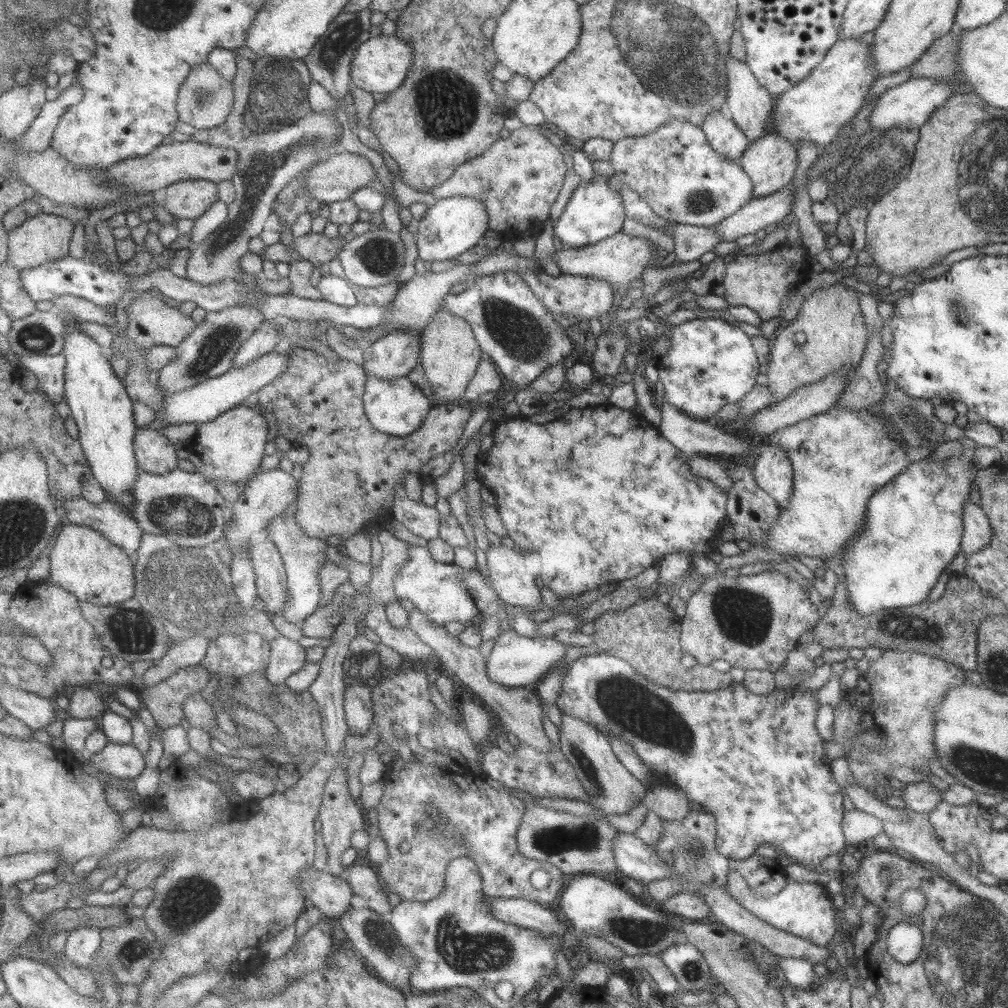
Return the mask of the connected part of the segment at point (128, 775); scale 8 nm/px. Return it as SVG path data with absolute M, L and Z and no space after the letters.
M109 743L100 753L88 754L100 771L117 778L132 780L145 768L145 755L129 744Z

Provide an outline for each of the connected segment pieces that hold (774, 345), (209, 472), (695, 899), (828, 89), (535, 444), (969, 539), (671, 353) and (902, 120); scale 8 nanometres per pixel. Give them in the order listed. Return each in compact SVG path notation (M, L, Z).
M840 280L831 284L828 289L822 287L815 290L802 302L796 317L786 322L772 338L766 372L768 380L766 385L772 395L767 405L782 401L795 389L822 379L831 371L846 373L849 367L853 369L857 366L868 339L867 325L859 306L859 293L840 283Z
M246 403L229 409L211 422L202 423L196 440L196 453L191 458L195 470L211 478L211 482L219 479L230 484L247 480L249 474L261 466L265 444L271 440L269 424L263 413L262 406L251 407Z
M681 892L658 905L660 910L683 920L696 921L710 915L709 907L701 895Z
M864 34L861 38L838 39L831 49L827 50L821 63L812 68L803 81L775 98L769 131L780 134L795 148L801 144L801 141L811 141L811 144L815 144L819 149L831 144L840 128L849 122L864 105L867 91L875 83L876 68L873 66L871 54L869 54L870 38L871 34Z
M600 404L594 406L586 406L582 409L579 407L573 408L563 408L562 413L556 419L553 419L549 422L545 422L544 424L533 424L530 421L527 421L527 417L523 417L522 415L513 416L511 418L505 418L505 420L498 422L495 424L494 430L492 431L493 437L493 445L489 451L482 449L481 455L478 459L477 471L479 475L477 476L477 480L481 481L483 485L489 487L489 490L493 492L495 495L495 504L497 504L496 510L498 516L500 517L501 524L503 524L503 528L505 528L506 536L513 541L514 545L519 547L523 552L527 550L527 552L535 552L535 554L539 554L539 558L541 558L541 574L545 576L545 588L549 588L552 590L558 598L563 598L564 596L573 596L583 594L585 591L595 590L598 586L605 585L608 583L617 583L617 582L625 582L626 580L633 580L638 577L640 573L645 571L646 568L657 566L658 562L665 557L667 554L671 554L671 552L675 551L685 551L689 552L689 555L708 555L708 551L713 551L716 549L715 546L715 538L717 538L717 532L719 532L719 525L721 522L726 519L726 494L724 490L719 489L714 482L711 480L707 480L707 478L698 477L696 474L693 474L688 467L688 462L686 457L680 450L677 450L670 442L667 442L665 438L660 435L660 432L656 427L654 427L648 421L645 421L641 413L634 413L632 410L621 410L611 404Z
M969 500L963 505L962 539L960 548L965 556L969 556L989 545L991 539L991 527L983 510L971 504Z
M717 318L692 319L673 325L670 338L662 337L665 355L656 358L658 380L664 387L663 402L696 419L709 421L725 404L737 403L752 386L758 374L756 354L750 336L737 324Z
M909 78L901 84L885 90L878 101L875 101L875 107L869 117L870 126L883 130L891 127L919 128L938 106L949 99L949 96L952 95L951 89L953 86L957 87L957 84L958 82L955 84L937 82L931 78Z

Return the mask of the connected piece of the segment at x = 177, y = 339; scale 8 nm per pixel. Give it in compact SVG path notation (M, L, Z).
M148 294L137 296L131 304L125 307L125 312L129 317L126 327L126 338L138 346L145 349L153 348L157 345L179 346L198 325L193 316L186 315L180 308L167 306L163 300L151 298Z

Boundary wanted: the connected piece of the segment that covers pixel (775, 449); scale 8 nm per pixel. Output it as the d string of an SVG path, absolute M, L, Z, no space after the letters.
M762 440L760 449L752 467L754 481L778 505L784 507L793 490L791 463L779 445Z

